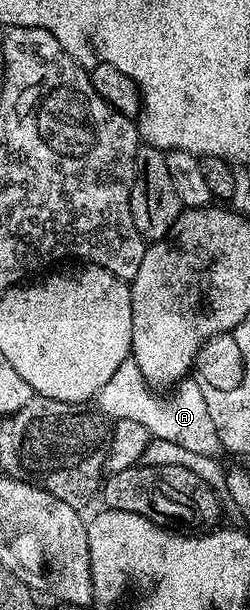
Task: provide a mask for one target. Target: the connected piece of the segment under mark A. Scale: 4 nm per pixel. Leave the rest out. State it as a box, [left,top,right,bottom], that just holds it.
[95,359,223,456]

